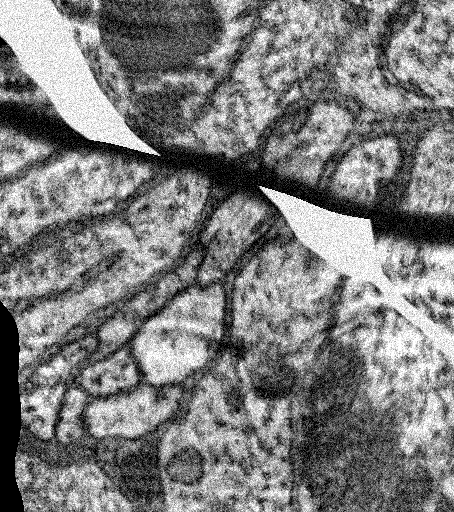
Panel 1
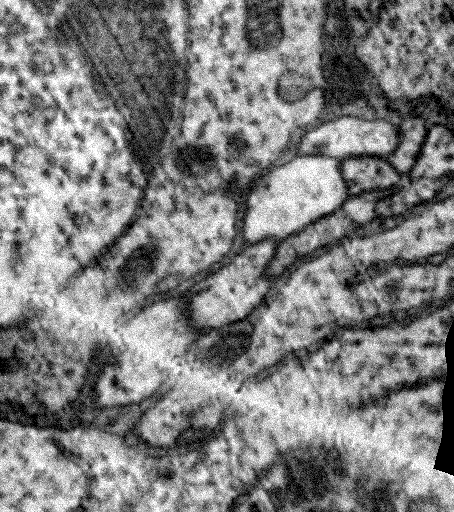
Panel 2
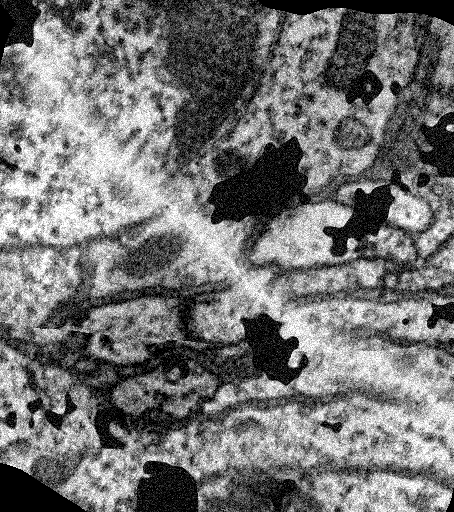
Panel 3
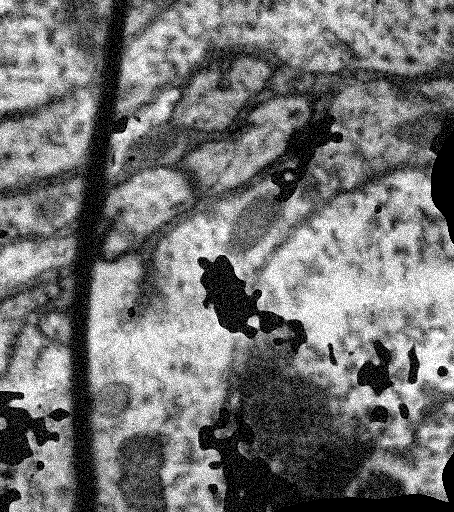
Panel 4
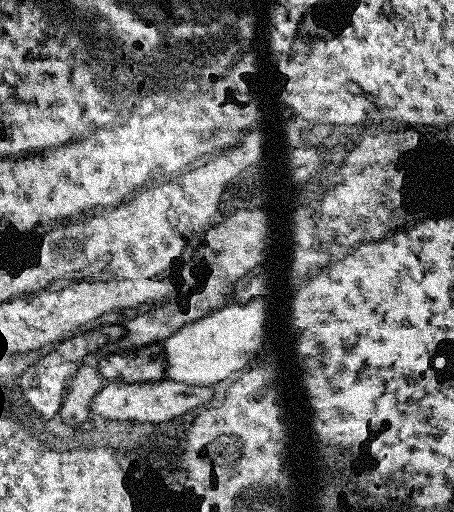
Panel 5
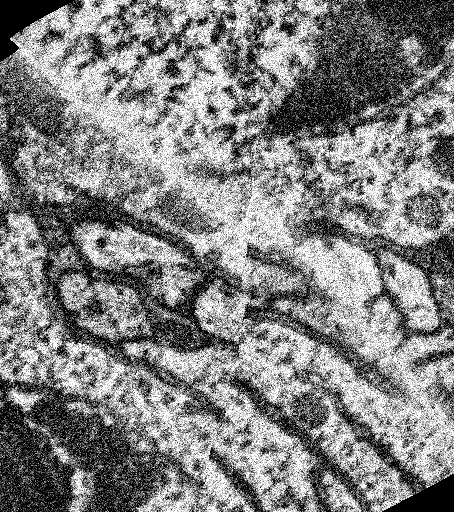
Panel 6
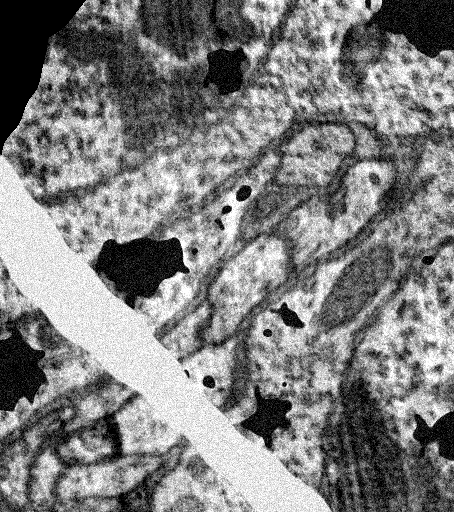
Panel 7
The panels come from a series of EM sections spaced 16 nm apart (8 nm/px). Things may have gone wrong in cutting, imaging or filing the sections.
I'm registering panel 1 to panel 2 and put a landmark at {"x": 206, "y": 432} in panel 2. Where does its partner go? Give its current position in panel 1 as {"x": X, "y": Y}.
{"x": 278, "y": 130}

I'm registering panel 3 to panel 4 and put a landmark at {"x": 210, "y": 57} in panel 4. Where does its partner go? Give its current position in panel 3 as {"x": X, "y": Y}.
{"x": 163, "y": 428}

